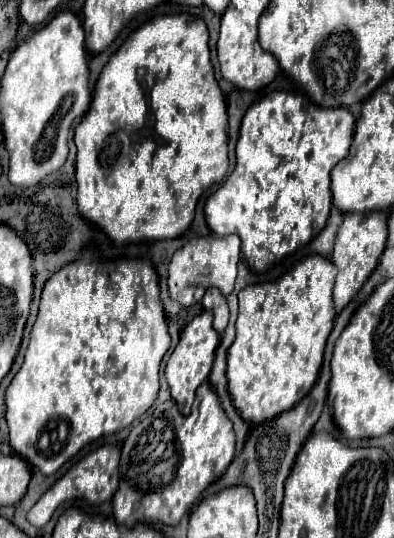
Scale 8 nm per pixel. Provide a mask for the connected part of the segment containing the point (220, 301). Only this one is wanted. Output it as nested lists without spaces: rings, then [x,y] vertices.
[[[208,287],[204,299],[202,299],[204,309],[214,311],[214,327],[218,333],[224,333],[226,325],[228,325],[228,303],[226,297],[220,293],[220,289],[216,287]]]

